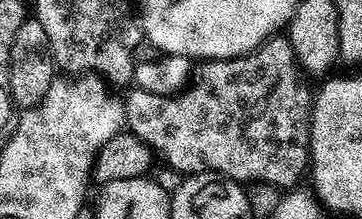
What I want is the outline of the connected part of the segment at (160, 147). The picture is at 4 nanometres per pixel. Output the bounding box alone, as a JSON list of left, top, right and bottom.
[122,34,313,190]

